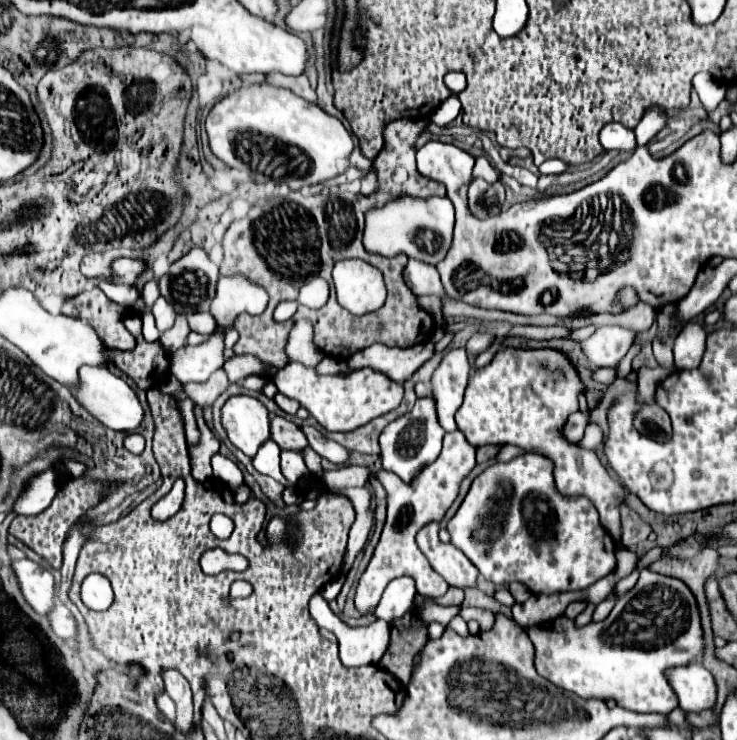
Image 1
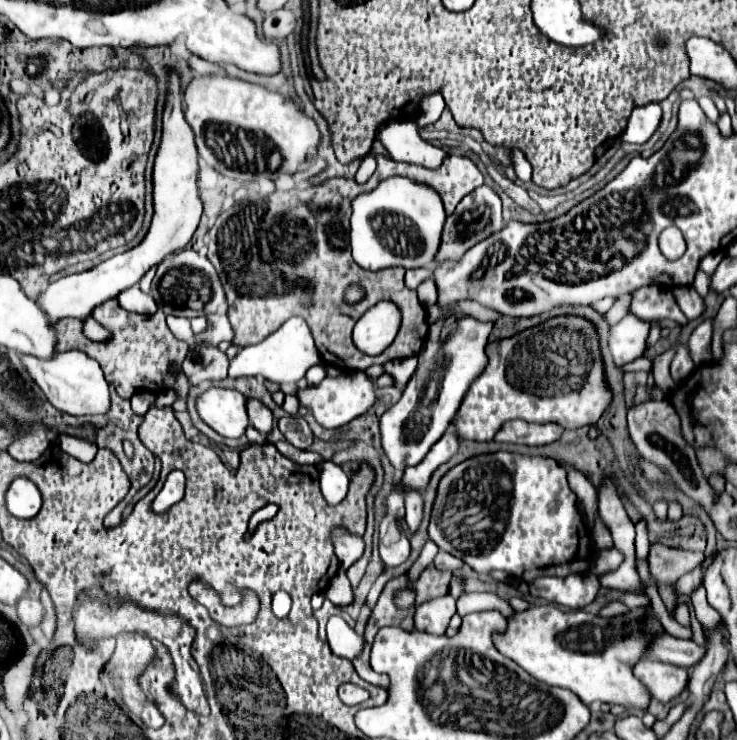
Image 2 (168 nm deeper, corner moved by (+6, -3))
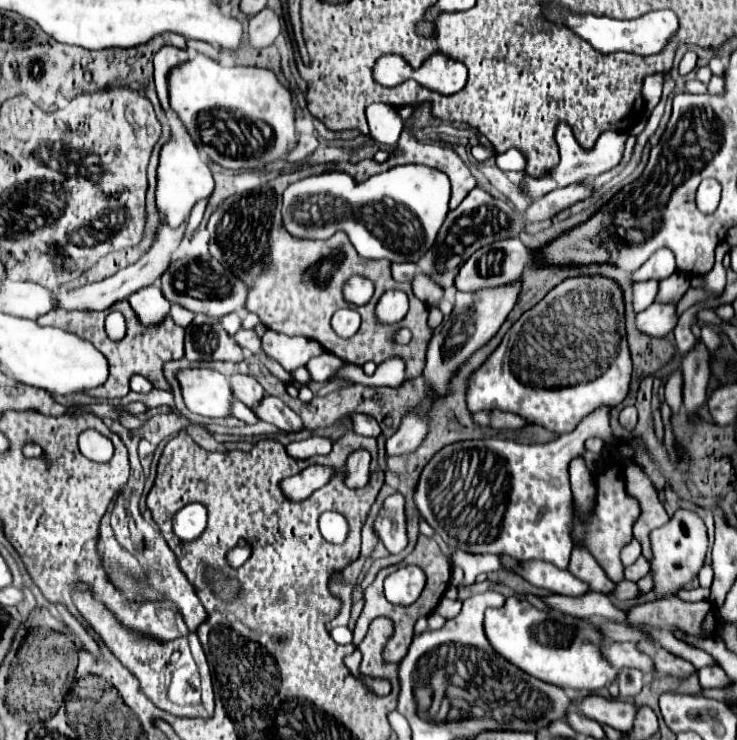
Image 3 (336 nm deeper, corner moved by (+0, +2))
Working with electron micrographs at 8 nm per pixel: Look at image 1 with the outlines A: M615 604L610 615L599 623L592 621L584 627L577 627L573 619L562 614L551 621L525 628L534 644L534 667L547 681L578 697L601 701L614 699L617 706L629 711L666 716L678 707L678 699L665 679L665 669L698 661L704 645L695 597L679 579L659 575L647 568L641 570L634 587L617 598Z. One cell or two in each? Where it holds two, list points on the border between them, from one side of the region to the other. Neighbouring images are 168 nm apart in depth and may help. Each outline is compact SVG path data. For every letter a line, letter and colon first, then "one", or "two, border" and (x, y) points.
A: one

